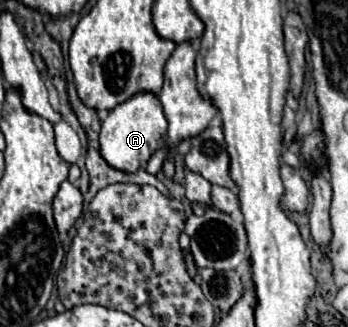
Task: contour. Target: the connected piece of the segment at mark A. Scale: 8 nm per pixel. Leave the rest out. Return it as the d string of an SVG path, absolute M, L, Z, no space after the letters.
M141 91L131 99L123 101L121 105L117 105L115 109L111 109L105 121L101 123L101 135L99 135L101 155L111 167L133 173L159 149L165 131L167 131L167 119L161 101L157 99L155 93Z

